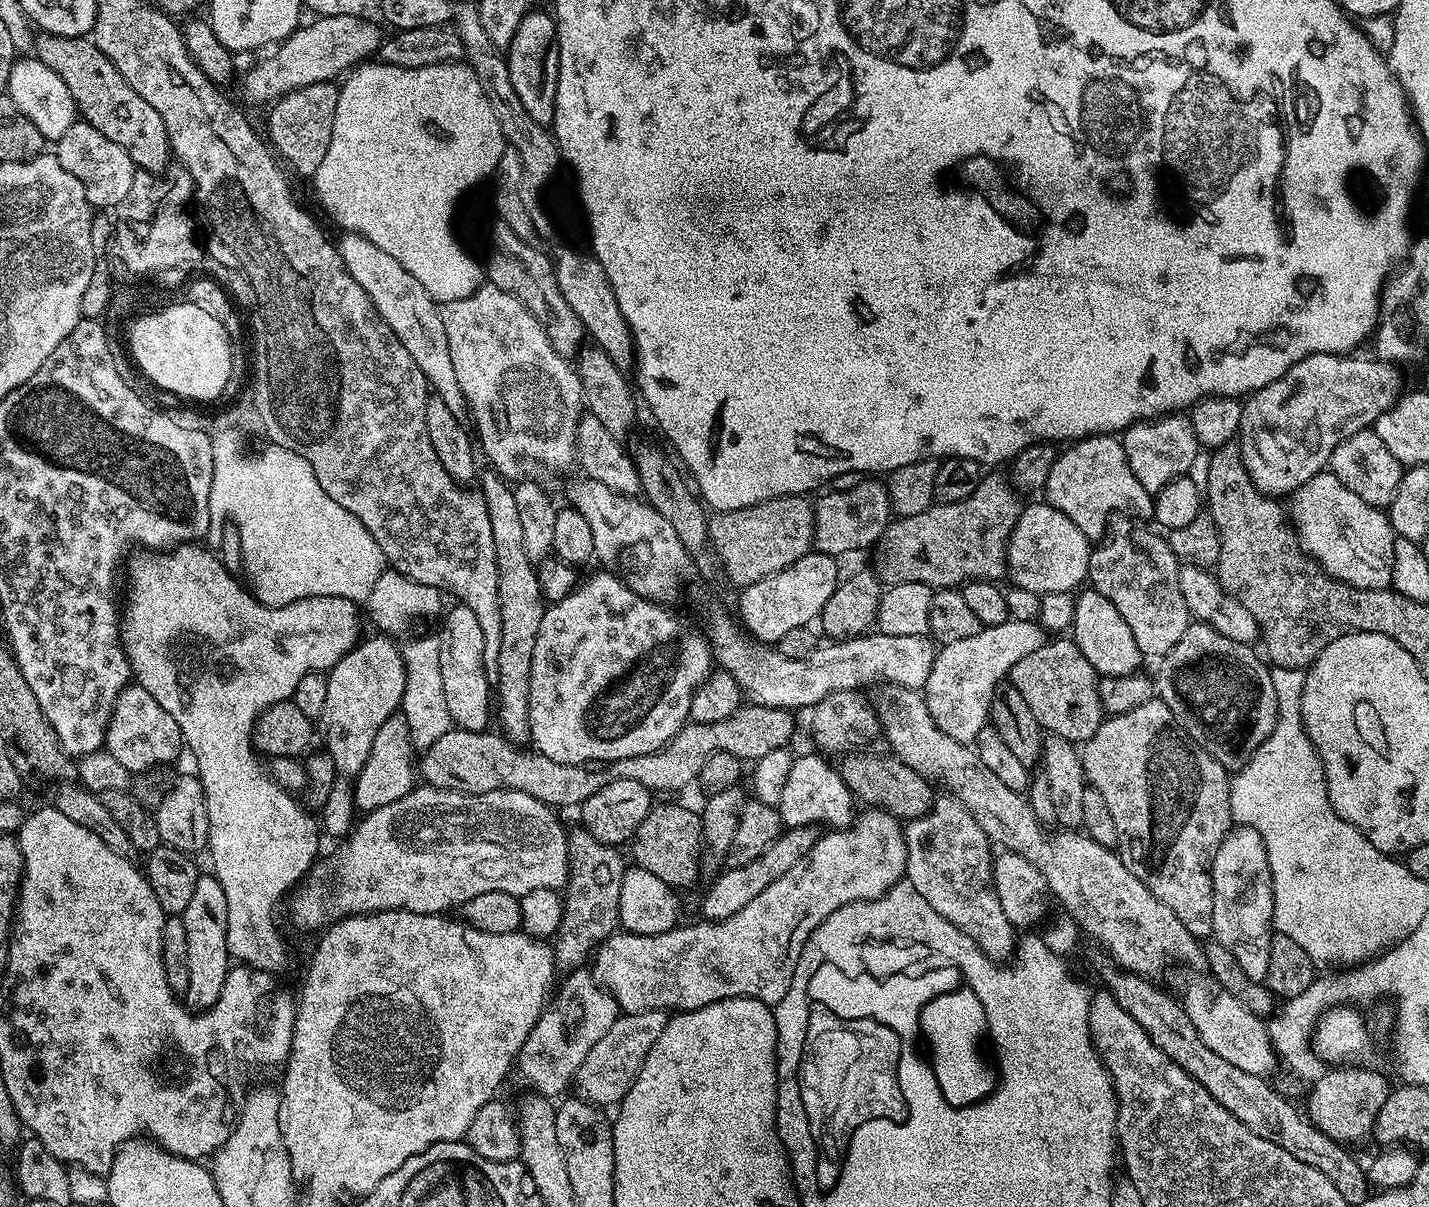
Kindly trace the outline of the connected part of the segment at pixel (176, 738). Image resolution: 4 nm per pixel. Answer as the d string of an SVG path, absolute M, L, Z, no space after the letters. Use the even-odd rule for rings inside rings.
M132 682L120 691L106 730L104 748L114 754L114 758L118 758L122 766L126 766L129 774L139 774L147 768L171 765L171 760L178 759L180 748L182 752L184 747L184 738L178 730L178 722L174 722L174 718L170 718L170 714L166 714L162 706L158 706L150 690Z

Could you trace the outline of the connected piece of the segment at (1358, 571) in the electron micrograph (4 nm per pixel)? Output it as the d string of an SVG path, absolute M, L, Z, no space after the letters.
M1325 470L1290 497L1290 523L1300 537L1300 547L1320 563L1326 574L1355 588L1388 588L1392 583L1396 533L1381 509L1370 506L1346 490L1342 482Z

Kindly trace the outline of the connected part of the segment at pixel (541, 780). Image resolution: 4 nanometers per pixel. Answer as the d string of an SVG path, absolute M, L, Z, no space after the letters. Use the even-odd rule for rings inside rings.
M745 703L730 718L709 724L687 723L664 748L654 754L642 754L638 758L611 761L601 772L583 764L563 764L546 758L541 752L528 746L512 744L499 731L485 730L467 732L456 726L434 742L434 746L423 749L418 760L418 772L425 785L441 788L447 792L465 792L477 796L487 792L507 790L521 792L538 798L553 809L572 808L584 804L590 794L596 794L615 780L642 782L653 793L676 792L687 784L695 785L700 771L710 758L719 752L734 754L742 762L754 762L770 750L785 747L795 730L793 713L787 708L767 708L761 704Z

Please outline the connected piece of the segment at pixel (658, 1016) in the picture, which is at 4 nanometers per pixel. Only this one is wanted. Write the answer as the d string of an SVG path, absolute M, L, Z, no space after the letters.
M648 1008L645 1012L629 1012L622 1014L602 1034L600 1041L586 1054L586 1062L576 1071L575 1087L580 1087L579 1095L597 1106L619 1105L622 1098L634 1086L634 1078L642 1070L642 1062L646 1062L646 1054L650 1054L650 1046L658 1042L662 1030L666 1030L669 1013L663 1008Z

